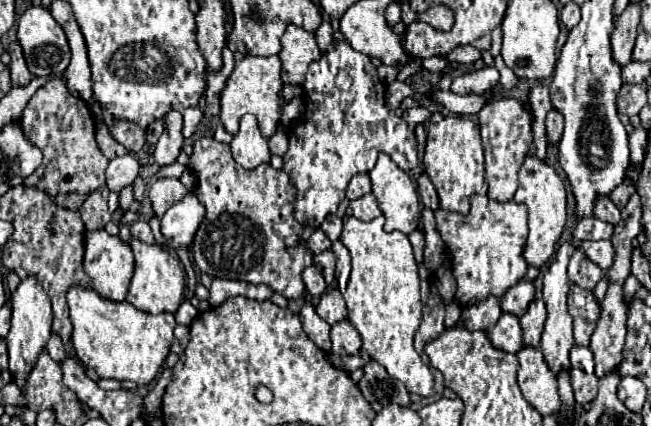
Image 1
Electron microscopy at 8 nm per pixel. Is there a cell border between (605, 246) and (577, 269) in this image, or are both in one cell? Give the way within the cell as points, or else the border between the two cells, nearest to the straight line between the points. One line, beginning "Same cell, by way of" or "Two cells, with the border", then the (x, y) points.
Two cells, with the border (578, 244), (579, 248), (605, 272)

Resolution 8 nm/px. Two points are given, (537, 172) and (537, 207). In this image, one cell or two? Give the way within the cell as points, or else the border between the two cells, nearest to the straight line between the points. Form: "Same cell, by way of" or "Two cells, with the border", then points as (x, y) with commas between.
Same cell, by way of (541, 192)

